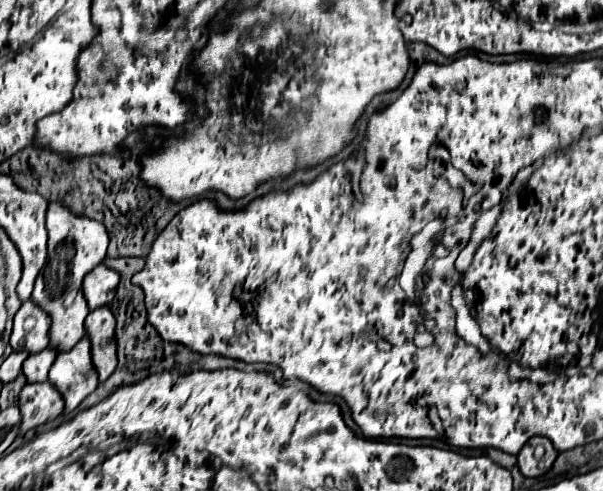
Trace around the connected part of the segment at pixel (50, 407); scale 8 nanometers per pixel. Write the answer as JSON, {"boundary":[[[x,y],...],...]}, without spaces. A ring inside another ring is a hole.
{"boundary":[[[49,381],[27,383],[19,395],[19,409],[23,417],[21,433],[25,433],[61,415],[65,409],[65,403],[53,383]]]}

